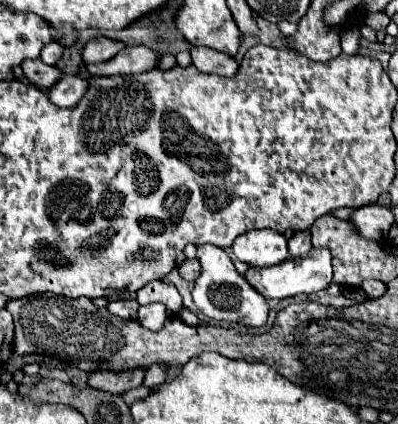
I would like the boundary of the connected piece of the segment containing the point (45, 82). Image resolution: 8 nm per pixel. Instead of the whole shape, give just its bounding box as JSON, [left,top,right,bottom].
[21,58,61,90]

